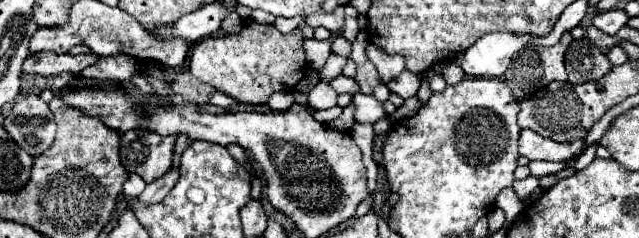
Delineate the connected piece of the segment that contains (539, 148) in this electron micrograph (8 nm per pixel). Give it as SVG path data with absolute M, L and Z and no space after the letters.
M521 131L521 137L519 137L519 153L529 161L533 159L569 161L577 157L583 151L583 147L585 147L585 139L579 139L575 143L557 143L533 131Z

